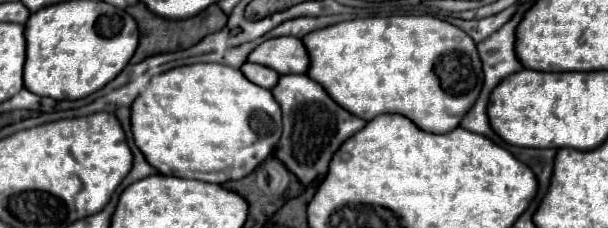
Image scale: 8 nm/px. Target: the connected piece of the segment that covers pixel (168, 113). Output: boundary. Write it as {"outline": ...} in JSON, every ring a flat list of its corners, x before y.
{"outline":[[195,63,155,75,131,105,131,131,147,163,161,175,227,183,243,179,263,163,281,137,281,107,271,91,251,83,239,69,221,63]]}

